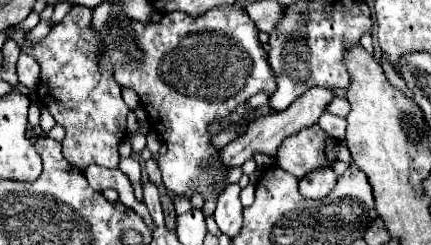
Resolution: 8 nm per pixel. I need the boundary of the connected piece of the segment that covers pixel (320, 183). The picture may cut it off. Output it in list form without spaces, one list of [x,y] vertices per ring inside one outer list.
[[[322,168],[322,172],[310,172],[300,180],[300,194],[310,200],[326,198],[336,186],[336,172],[332,168]]]

